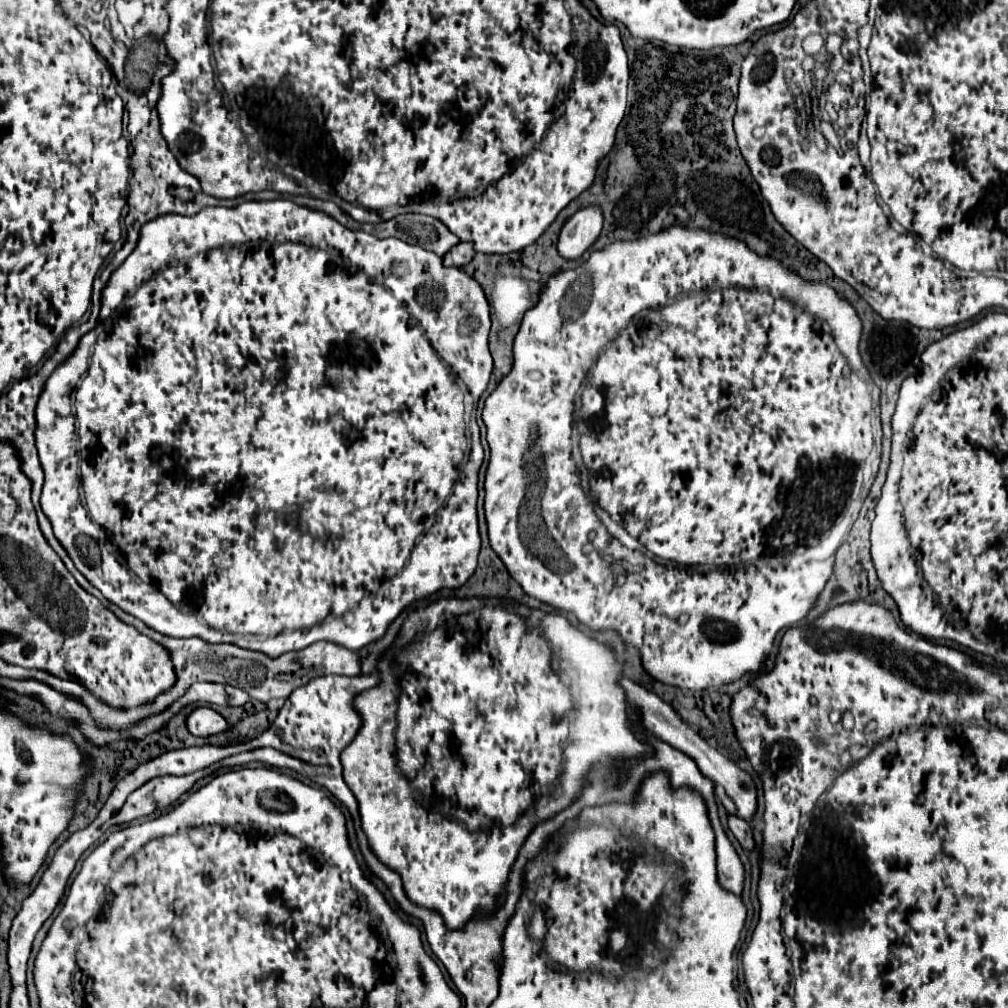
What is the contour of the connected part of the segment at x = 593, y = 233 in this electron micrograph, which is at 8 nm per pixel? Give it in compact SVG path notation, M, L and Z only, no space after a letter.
M587 206L573 214L561 234L559 234L559 254L563 258L577 258L581 256L599 236L603 228L603 212L599 206Z

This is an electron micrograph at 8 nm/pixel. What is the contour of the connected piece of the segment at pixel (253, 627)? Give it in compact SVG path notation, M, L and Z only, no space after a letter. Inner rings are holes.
M281 198L279 200L251 200L251 202L243 202L239 206L233 206L233 208L223 208L223 206L203 208L195 216L163 214L163 216L147 222L141 228L139 246L129 254L129 258L113 272L111 280L107 282L107 286L103 290L103 298L101 298L99 328L85 334L83 340L79 342L79 352L75 352L75 356L71 356L71 360L67 360L67 364L61 364L51 374L51 378L47 380L45 390L43 390L43 394L39 396L39 402L37 402L35 446L39 450L39 460L41 460L41 466L45 470L41 508L49 516L57 540L63 544L63 548L71 556L77 570L107 600L117 604L127 614L139 618L149 628L155 628L157 632L163 632L167 636L175 636L175 638L197 636L197 638L203 638L207 642L239 644L241 648L267 652L267 656L281 656L283 652L303 650L303 648L307 648L307 644L313 644L313 642L319 642L319 640L343 644L345 648L351 648L351 650L361 650L367 644L383 638L387 628L391 626L391 622L407 606L411 606L417 600L427 600L429 596L433 596L435 592L439 592L443 588L457 590L475 572L477 556L479 556L479 548L481 548L481 538L479 538L479 528L477 528L477 510L475 510L475 506L477 506L477 472L479 472L481 462L483 462L484 450L481 445L480 429L476 420L471 420L466 427L466 434L469 439L469 448L467 448L465 420L463 420L463 392L461 392L461 388L457 384L457 378L461 382L465 382L468 392L473 397L474 404L477 404L481 395L485 392L487 384L489 384L489 376L491 376L491 370L493 370L493 358L491 358L489 346L487 346L489 328L491 328L491 314L489 314L489 302L485 298L485 292L483 292L481 284L475 278L471 278L467 272L463 272L461 268L443 266L441 256L437 256L435 252L425 250L425 248L421 248L417 244L405 244L399 238L379 240L379 238L375 238L371 234L351 230L351 228L339 224L333 216L329 216L325 212L319 212L319 210L299 206L293 200L281 200ZM255 240L263 240L263 244L255 245ZM393 260L395 262L403 260L407 264L409 274L403 276L403 278L397 278L393 274L393 270L391 270ZM73 392L75 392L75 418L73 418L73 412L71 412ZM99 432L105 432L105 442L101 446L95 446L95 444L99 444ZM413 550L415 550L415 562L411 558Z

